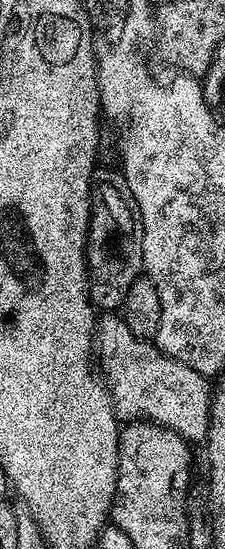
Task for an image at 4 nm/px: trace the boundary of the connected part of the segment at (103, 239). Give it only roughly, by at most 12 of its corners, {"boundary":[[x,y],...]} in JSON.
{"boundary":[[124,172],[91,188],[89,298],[124,305],[145,266]]}

